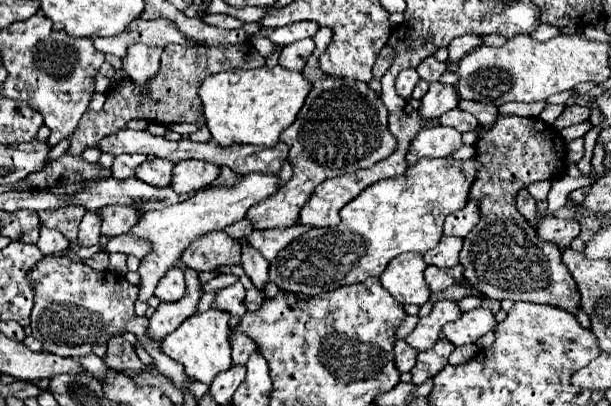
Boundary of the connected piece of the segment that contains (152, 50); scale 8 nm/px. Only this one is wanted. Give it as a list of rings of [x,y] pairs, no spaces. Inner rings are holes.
[[[136,43],[128,47],[128,55],[122,59],[122,69],[130,75],[132,81],[144,85],[154,77],[154,73],[158,73],[160,55],[162,55],[162,47],[148,47]]]

